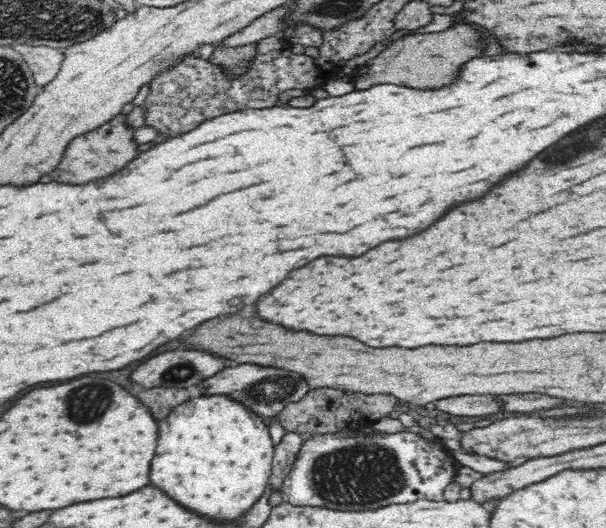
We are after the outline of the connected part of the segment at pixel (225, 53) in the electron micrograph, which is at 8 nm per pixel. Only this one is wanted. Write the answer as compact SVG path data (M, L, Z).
M257 42L241 47L215 46L212 55L207 59L209 63L223 66L225 74L237 77L245 72L250 61L257 53Z

